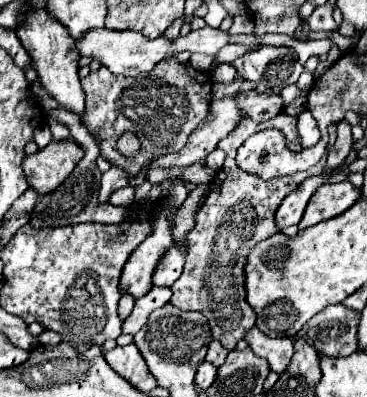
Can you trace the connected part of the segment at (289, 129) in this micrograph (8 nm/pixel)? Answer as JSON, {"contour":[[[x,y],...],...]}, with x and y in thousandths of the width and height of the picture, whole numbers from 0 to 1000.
{"contour":[[[779,285],[757,290],[752,300],[714,305],[703,315],[687,300],[665,295],[643,315],[643,325],[594,360],[594,370],[616,380],[616,406],[589,456],[572,461],[572,491],[561,496],[556,521],[534,542],[529,582],[512,587],[512,637],[507,637],[501,683],[463,723],[474,738],[463,763],[474,773],[490,773],[496,783],[540,783],[556,798],[567,798],[578,849],[599,859],[621,884],[632,884],[643,864],[665,854],[670,834],[681,834],[698,814],[698,788],[670,763],[670,733],[665,733],[665,662],[676,632],[714,602],[730,602],[736,592],[757,587],[757,572],[747,562],[747,537],[763,521],[768,501],[785,486],[796,486],[834,446],[866,441],[888,416],[888,401],[872,401],[839,431],[790,446],[752,446],[741,456],[719,456],[698,441],[659,436],[638,406],[643,380],[687,335],[708,325],[774,330],[785,375],[817,380],[807,295],[790,295]]]}

